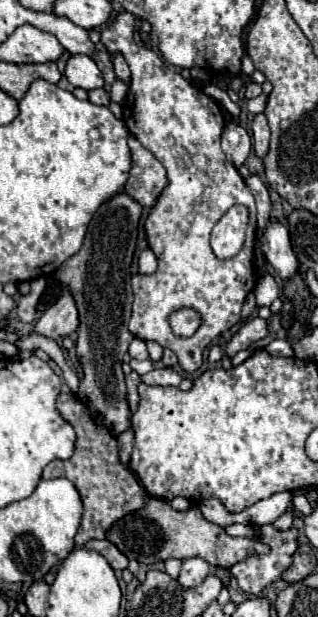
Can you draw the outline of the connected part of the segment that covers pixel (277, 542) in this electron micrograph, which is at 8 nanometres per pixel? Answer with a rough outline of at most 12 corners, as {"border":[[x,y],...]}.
{"border":[[258,526],[268,554],[248,556],[230,566],[244,594],[280,580],[298,548],[298,530]]}

